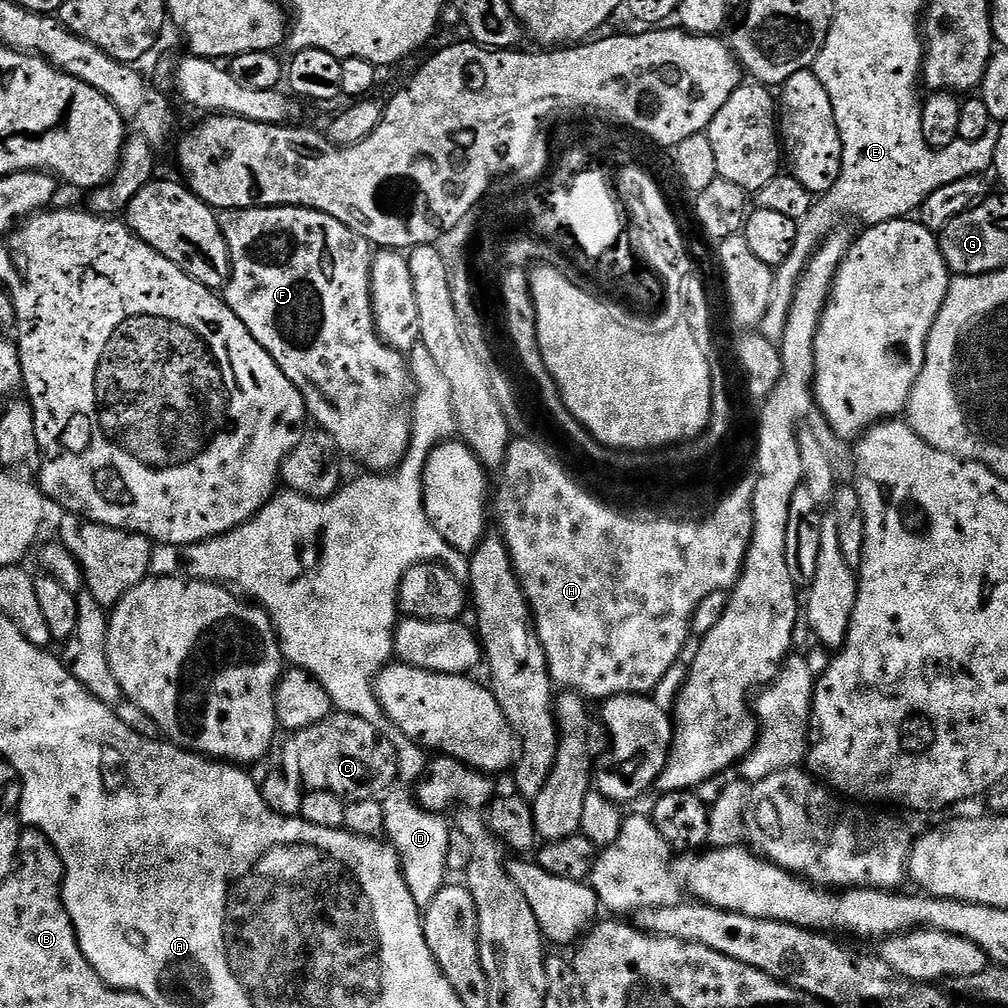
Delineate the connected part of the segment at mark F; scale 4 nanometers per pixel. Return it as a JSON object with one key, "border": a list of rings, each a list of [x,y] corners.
{"border":[[[229,208],[219,213],[220,229],[226,238],[226,246],[230,250],[232,277],[228,285],[222,289],[222,299],[234,310],[234,314],[250,330],[252,337],[274,358],[274,362],[294,382],[294,386],[302,394],[309,417],[329,432],[334,442],[345,457],[353,456],[360,464],[365,464],[372,474],[387,474],[400,467],[406,454],[408,444],[412,441],[412,397],[414,385],[412,373],[408,371],[408,361],[396,349],[380,340],[376,333],[376,323],[372,313],[372,295],[370,294],[370,270],[372,269],[373,245],[362,239],[354,230],[350,230],[338,218],[330,218],[330,214],[315,212],[313,208]]]}

